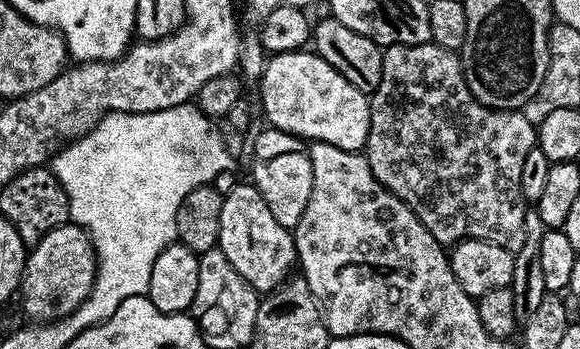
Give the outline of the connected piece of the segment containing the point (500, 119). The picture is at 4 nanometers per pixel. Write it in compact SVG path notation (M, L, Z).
M431 41L415 46L385 47L382 52L380 84L374 89L373 94L369 95L369 100L370 127L364 153L378 183L385 186L391 194L395 194L422 221L424 228L428 228L428 232L432 232L436 241L442 243L443 247L450 248L453 242L462 242L465 238L470 238L467 242L460 243L454 251L451 249L448 254L452 272L456 276L460 288L464 288L468 297L476 300L480 296L484 296L484 292L492 292L492 288L509 286L514 275L515 251L513 249L505 250L502 246L512 245L511 247L513 247L515 244L521 243L526 232L528 203L520 188L520 171L524 168L524 159L528 157L528 152L532 152L532 148L536 145L535 123L529 122L525 113L517 110L489 110L484 104L477 102L466 83L461 57L455 51L440 48Z

